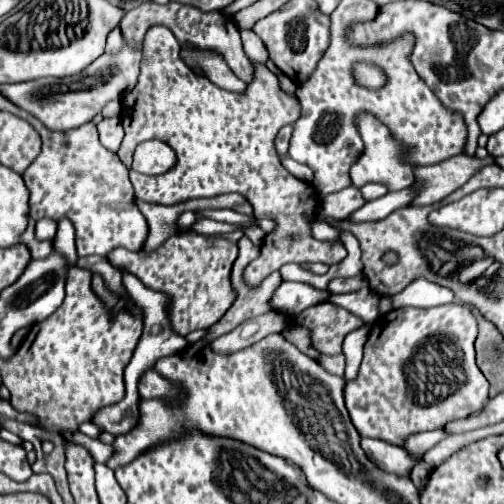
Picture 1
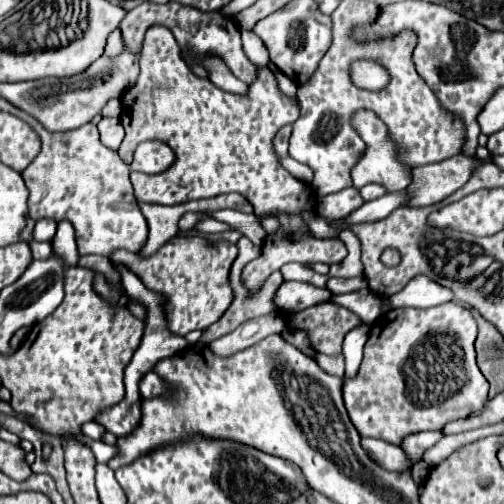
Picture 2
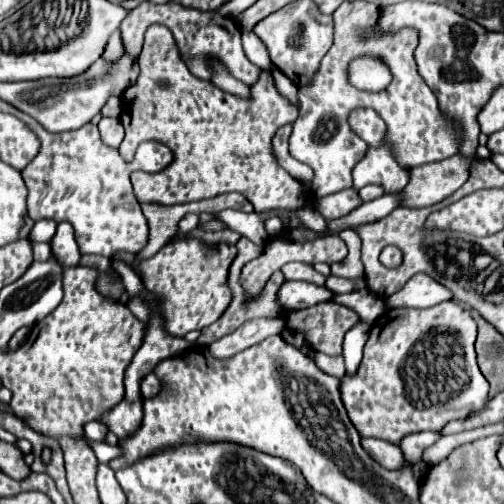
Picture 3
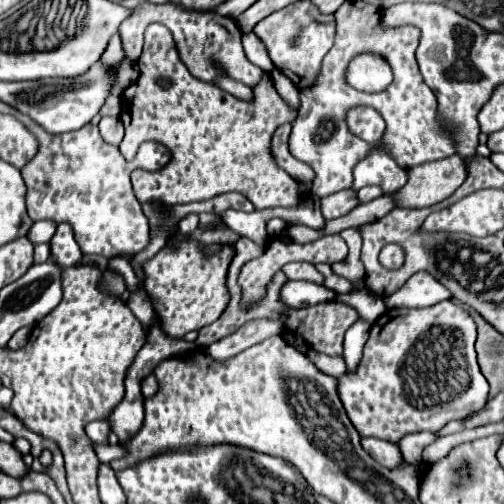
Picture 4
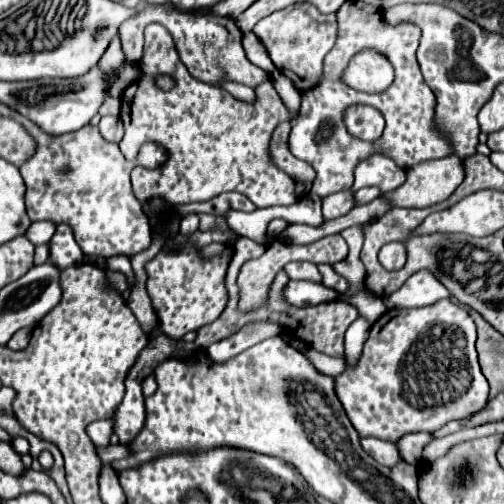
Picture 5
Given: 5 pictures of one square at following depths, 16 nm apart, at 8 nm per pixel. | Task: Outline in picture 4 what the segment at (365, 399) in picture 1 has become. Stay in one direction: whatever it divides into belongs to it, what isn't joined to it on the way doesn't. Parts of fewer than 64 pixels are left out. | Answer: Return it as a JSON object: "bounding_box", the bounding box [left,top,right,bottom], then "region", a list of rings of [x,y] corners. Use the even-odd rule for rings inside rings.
{"bounding_box":[338,300,488,442],"region":[[[452,300],[428,308],[386,310],[370,328],[364,354],[356,370],[338,376],[338,396],[360,436],[398,442],[412,432],[436,432],[450,420],[462,420],[482,410],[488,402],[488,382],[476,360],[476,324],[468,310]]]}

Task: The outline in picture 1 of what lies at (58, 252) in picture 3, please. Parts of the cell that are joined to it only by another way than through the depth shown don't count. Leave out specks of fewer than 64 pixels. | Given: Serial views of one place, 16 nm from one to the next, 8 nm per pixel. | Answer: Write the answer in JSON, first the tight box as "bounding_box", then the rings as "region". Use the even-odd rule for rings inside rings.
{"bounding_box":[54,220,78,266],"region":[[[70,220],[58,222],[58,232],[54,238],[54,250],[66,258],[68,266],[76,266],[78,252],[76,252],[76,244],[74,244],[74,226],[70,224]]]}

